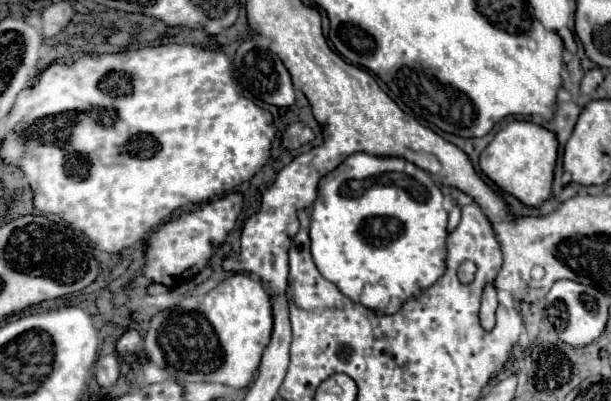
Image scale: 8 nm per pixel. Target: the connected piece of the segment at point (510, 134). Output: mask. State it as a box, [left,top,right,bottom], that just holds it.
[480,120,558,208]

